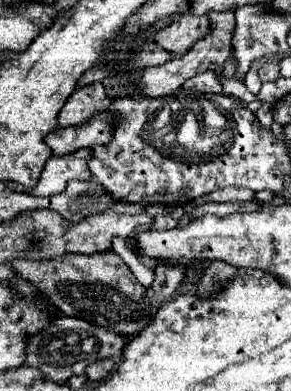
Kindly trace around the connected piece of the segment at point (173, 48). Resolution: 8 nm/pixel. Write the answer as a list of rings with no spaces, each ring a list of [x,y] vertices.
[[[180,16],[180,20],[172,22],[170,26],[162,28],[162,32],[158,32],[158,44],[162,48],[166,48],[166,52],[170,52],[174,58],[184,56],[198,38],[202,38],[208,30],[208,20],[206,16]]]

